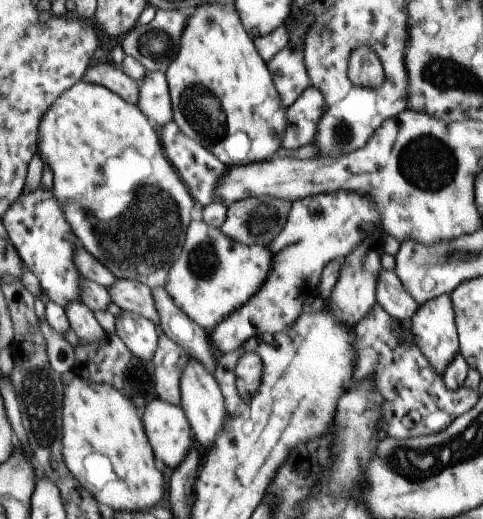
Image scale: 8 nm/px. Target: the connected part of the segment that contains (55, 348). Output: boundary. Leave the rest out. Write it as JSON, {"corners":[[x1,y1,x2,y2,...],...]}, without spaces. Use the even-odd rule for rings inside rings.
{"corners":[[46,321,39,322,39,331,45,342,45,353,50,368,59,375,73,370,73,348,64,337]]}

